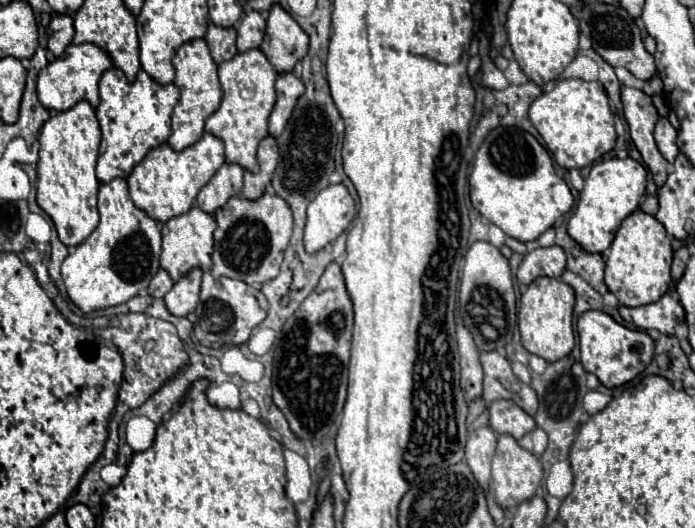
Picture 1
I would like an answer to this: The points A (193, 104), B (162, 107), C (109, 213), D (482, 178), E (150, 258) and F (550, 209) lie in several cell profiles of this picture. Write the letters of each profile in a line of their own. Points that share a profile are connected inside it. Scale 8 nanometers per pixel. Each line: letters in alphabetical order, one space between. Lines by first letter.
A
B
C E
D F

